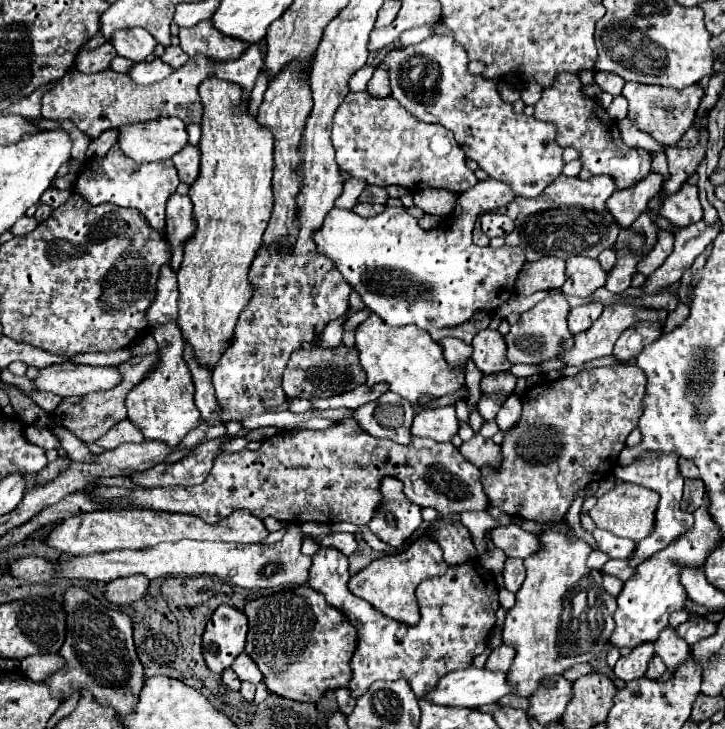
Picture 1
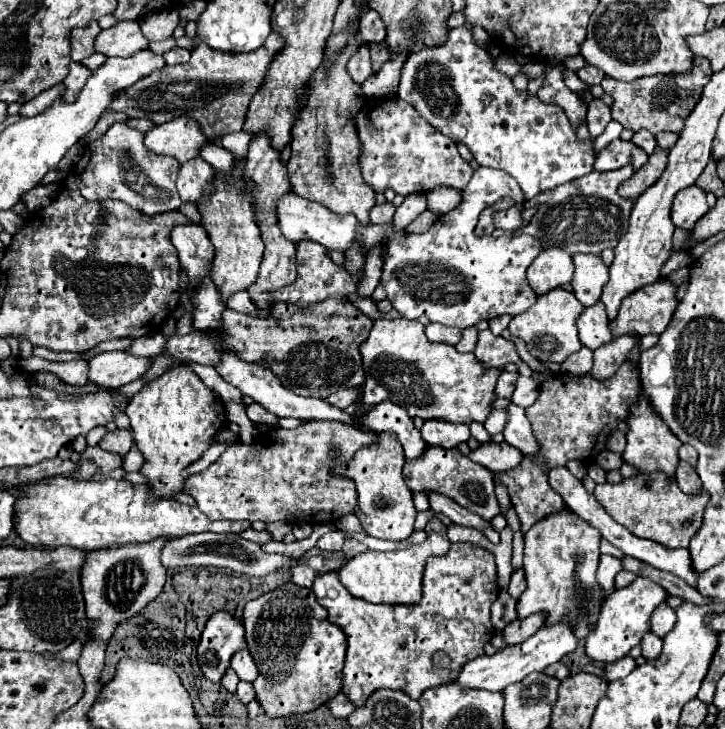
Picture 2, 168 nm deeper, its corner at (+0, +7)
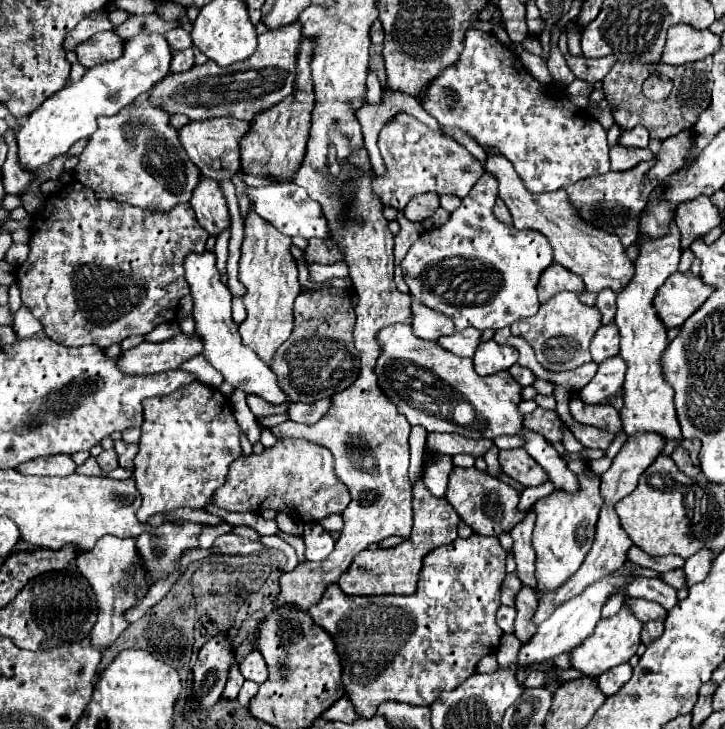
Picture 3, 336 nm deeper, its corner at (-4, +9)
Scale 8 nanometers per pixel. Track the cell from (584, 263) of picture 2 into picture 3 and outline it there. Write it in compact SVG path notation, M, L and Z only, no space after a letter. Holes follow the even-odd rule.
M603 289L597 293L597 303L595 307L601 311L603 315L603 323L613 321L615 317L615 293L611 289Z

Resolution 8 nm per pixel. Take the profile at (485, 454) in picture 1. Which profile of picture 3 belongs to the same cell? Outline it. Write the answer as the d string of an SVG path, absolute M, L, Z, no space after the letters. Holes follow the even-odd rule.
M521 447L519 449L507 449L507 451L501 449L499 451L499 463L501 463L501 469L505 475L513 477L515 481L519 481L525 487L541 485L547 481L547 477L543 475L543 469Z

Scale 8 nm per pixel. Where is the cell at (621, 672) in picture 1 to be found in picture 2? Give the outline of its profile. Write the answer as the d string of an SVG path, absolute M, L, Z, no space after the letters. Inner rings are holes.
M627 655L627 657L623 657L623 659L615 661L615 663L607 663L607 665L605 665L605 671L603 671L603 679L605 679L607 683L617 681L617 679L623 679L623 677L627 677L635 667L637 667L637 665L635 665L633 657Z

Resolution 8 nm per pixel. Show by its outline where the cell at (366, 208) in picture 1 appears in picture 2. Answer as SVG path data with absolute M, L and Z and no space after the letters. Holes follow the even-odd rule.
M385 203L385 205L375 205L375 207L371 209L371 223L375 223L375 225L381 225L381 223L391 223L393 213L395 213L395 207L393 207L391 203Z

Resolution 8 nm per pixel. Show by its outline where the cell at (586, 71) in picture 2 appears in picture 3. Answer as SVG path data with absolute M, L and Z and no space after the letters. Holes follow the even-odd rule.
M567 55L565 59L567 59L569 69L575 73L575 77L583 79L587 83L601 81L609 73L609 69L613 67L613 63L615 63L613 55L607 55L607 57L601 57L601 59L587 59L583 55L579 55L579 57Z

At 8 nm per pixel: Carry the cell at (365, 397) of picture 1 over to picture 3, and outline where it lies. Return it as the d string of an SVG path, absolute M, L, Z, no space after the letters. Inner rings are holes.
M323 397L319 401L313 403L293 403L289 405L289 419L297 421L297 423L317 423L323 415L329 413L333 399L331 397Z

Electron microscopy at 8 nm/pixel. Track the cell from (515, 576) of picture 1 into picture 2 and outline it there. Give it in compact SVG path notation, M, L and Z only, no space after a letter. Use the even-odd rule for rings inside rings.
M519 569L519 571L515 571L515 573L511 575L511 583L509 583L509 587L507 587L507 593L511 593L511 597L519 599L519 595L523 593L525 587L527 587L525 575L523 575L523 569Z

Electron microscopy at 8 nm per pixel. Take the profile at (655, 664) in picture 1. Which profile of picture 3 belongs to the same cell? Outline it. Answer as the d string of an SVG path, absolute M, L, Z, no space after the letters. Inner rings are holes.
M647 621L643 625L643 631L641 631L641 639L645 645L651 645L655 639L659 639L663 635L663 621Z

